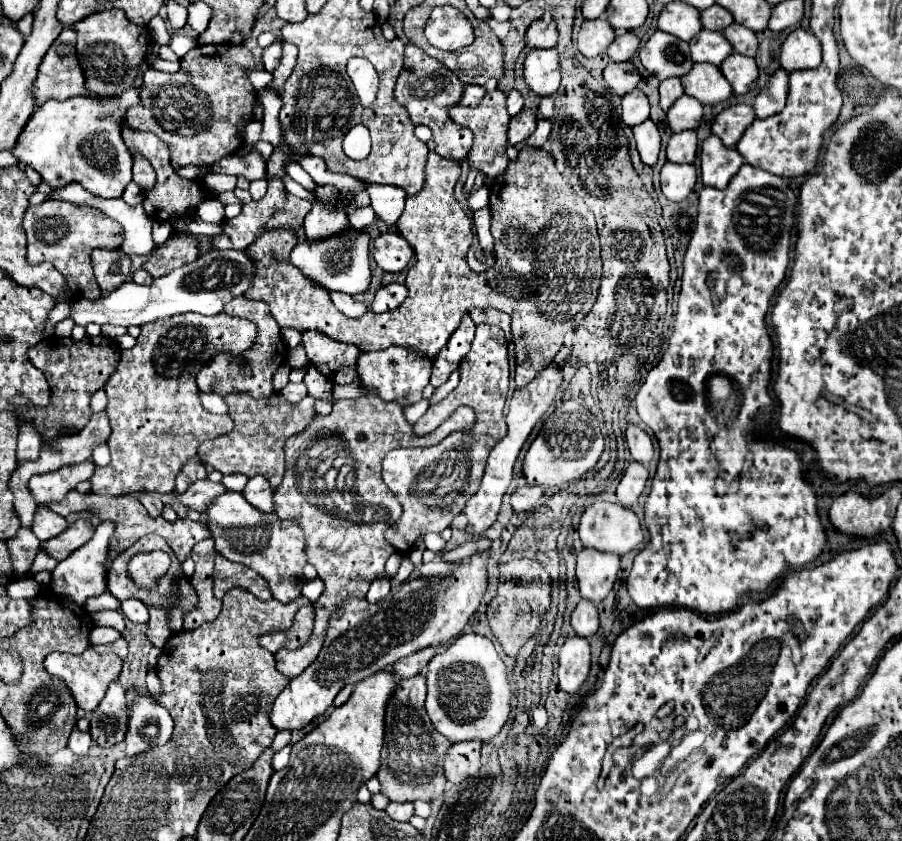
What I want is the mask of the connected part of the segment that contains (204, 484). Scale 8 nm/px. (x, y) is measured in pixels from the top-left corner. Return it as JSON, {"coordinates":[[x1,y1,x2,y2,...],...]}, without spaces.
{"coordinates":[[200,479,200,481,194,481,190,485,190,489,186,489,182,495,178,495,178,499,184,507,190,507,190,509,202,513,206,509,206,505,222,493,224,493,222,483,212,483,210,479]]}

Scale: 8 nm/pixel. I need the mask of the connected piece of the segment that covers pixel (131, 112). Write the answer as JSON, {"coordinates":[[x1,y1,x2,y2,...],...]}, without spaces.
{"coordinates":[[198,45,182,59,182,69,178,73,164,73,156,69,144,71,140,103,128,109,126,121,132,129,150,131,164,141,170,150,172,167,212,165,226,155,234,155,244,145,244,125,252,121,252,103,256,97,244,67,254,67,254,57,244,45]]}

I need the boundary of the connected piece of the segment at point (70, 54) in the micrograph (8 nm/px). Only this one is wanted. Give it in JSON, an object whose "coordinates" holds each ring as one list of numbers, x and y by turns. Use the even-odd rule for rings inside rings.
{"coordinates":[[66,27,58,39,52,43,52,47,48,49,48,53,44,55,40,69,38,69,38,77,32,85,32,95,34,95,34,109,38,109,38,105,42,105,44,101,56,99,56,101,66,101,70,97,96,97,90,93,90,89,86,89,84,85,84,71,80,69,78,57,76,57,76,33,72,33,74,29]]}

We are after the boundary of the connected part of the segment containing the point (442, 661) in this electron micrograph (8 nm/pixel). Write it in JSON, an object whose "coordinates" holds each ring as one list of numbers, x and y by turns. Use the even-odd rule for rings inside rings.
{"coordinates":[[476,633,460,635,452,645,442,649,426,667,428,695,426,711,432,725,450,739,460,741,490,741,506,725,510,715,510,683,506,667,494,643],[440,685,446,685,440,693]]}

